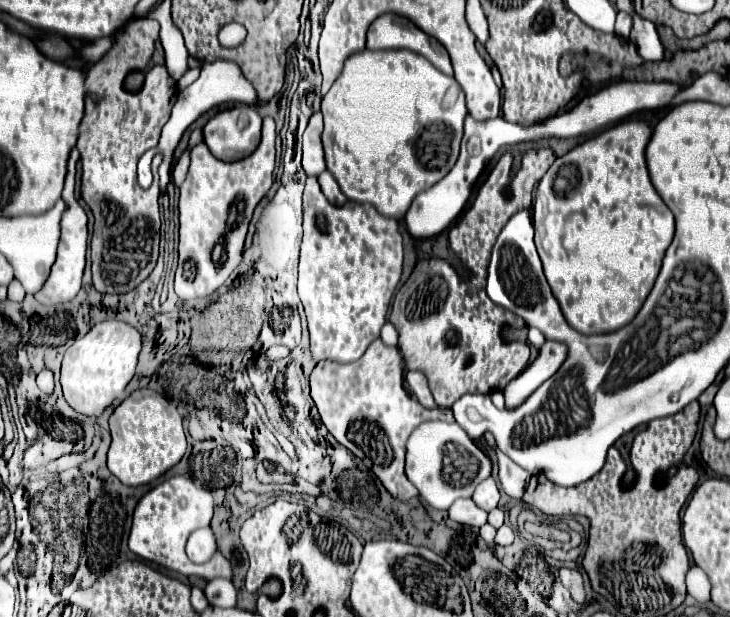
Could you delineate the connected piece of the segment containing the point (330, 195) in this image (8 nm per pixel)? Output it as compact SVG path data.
M325 170L325 172L319 174L319 184L321 184L321 190L323 190L325 198L327 198L331 204L335 204L335 206L343 206L343 204L347 202L345 194L341 192L339 184L335 182L335 178L333 178L333 174L331 174L329 170Z

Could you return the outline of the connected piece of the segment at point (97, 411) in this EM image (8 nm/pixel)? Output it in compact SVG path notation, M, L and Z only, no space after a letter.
M119 320L95 324L65 352L63 358L61 386L69 406L85 416L101 416L103 410L125 390L133 378L139 350L141 334L133 326Z

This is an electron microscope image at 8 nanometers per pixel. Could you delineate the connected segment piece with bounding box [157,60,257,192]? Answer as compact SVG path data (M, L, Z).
M217 60L217 62L211 62L211 64L203 64L201 66L201 74L199 78L185 90L179 92L177 96L177 102L173 106L173 112L171 112L171 118L169 122L163 126L163 134L161 134L161 140L159 140L159 150L163 152L163 164L159 166L159 184L161 184L161 192L165 192L167 184L169 184L169 170L171 170L171 164L173 164L173 152L175 152L175 146L179 144L183 132L203 114L207 112L209 108L217 106L217 104L225 104L225 102L243 102L243 104L255 104L257 96L255 96L255 88L253 84L241 74L239 66L233 64L233 62L227 62L227 60Z

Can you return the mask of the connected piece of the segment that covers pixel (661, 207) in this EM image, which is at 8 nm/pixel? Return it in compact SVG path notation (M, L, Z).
M645 120L619 122L559 156L539 180L533 202L535 246L567 324L581 334L615 332L635 318L655 284L665 250L673 240L673 214L653 188L647 172L645 148L651 134L653 128Z

